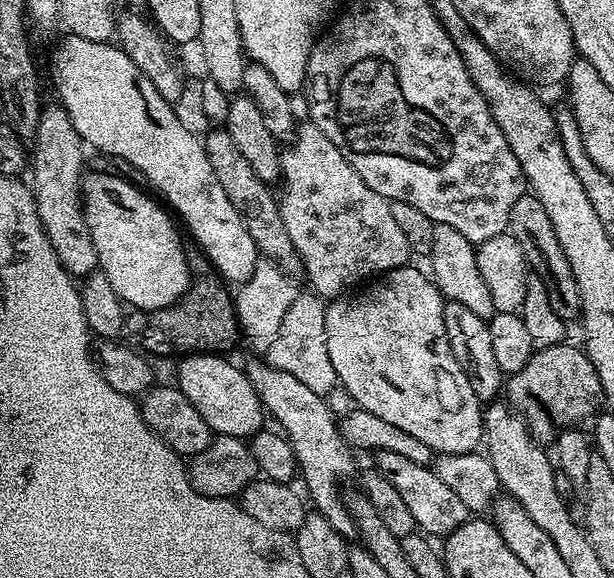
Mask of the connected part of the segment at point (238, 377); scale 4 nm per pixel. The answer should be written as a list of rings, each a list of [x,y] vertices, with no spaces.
[[[210,352],[185,355],[179,361],[178,387],[182,394],[186,394],[186,398],[190,398],[194,410],[202,414],[206,426],[210,426],[216,436],[251,438],[265,427],[264,404],[252,383],[248,381],[247,371],[241,365],[239,368],[238,365],[231,364],[228,358],[227,355]]]

